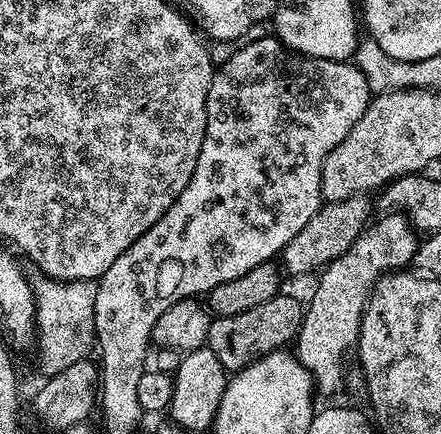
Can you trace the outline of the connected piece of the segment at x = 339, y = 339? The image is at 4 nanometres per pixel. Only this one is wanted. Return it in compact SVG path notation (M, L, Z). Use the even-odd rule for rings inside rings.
M387 212L380 220L374 220L340 257L327 263L318 273L315 293L311 301L306 301L299 334L293 341L293 351L309 370L320 397L341 391L343 384L345 388L349 371L343 363L347 352L356 351L361 322L375 283L388 272L406 269L421 243L411 221L402 212Z

